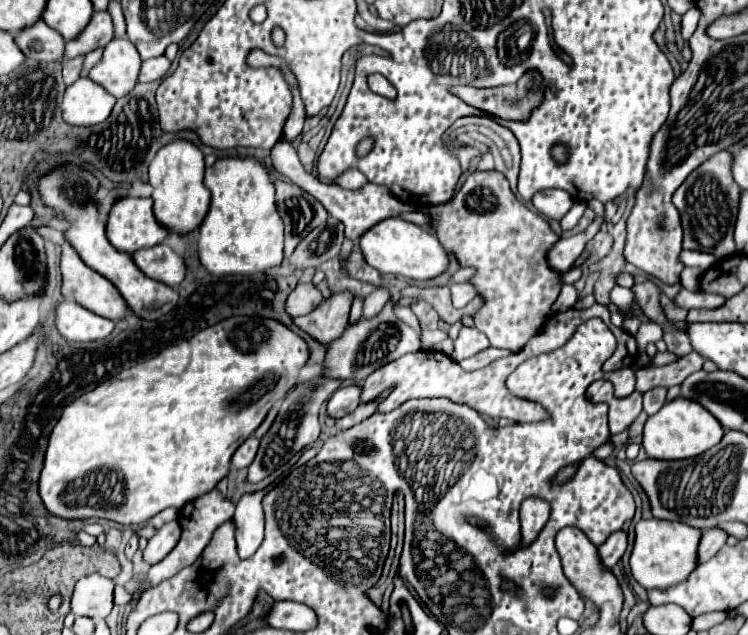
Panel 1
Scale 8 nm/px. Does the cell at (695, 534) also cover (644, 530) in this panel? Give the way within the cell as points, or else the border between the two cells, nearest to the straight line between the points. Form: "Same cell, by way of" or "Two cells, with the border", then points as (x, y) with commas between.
Same cell, by way of (670, 533)

